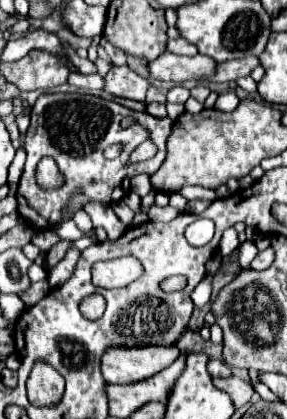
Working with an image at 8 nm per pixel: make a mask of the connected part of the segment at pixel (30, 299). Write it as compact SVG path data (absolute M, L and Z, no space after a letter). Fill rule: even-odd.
M36 282L36 284L32 284L26 292L20 292L20 298L24 300L26 306L34 306L38 300L44 298L44 294L46 294L48 290L50 290L50 288L48 288L48 282Z

